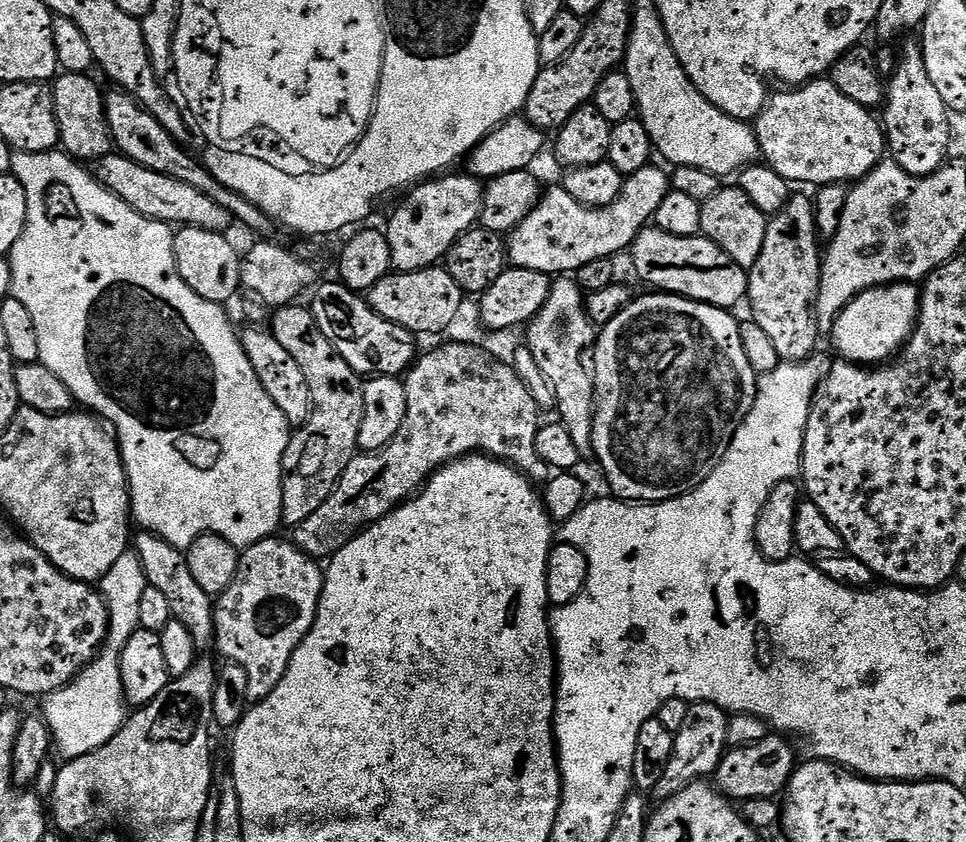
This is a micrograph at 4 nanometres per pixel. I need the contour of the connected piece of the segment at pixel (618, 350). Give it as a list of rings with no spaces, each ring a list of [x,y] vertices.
[[[662,291],[652,295],[656,296],[637,295],[610,323],[603,325],[594,347],[595,412],[592,416],[592,446],[595,459],[612,487],[613,497],[625,502],[659,502],[693,492],[719,466],[730,446],[738,417],[746,404],[744,384],[755,385],[758,380],[757,373],[752,371],[750,360],[746,358],[746,352],[742,350],[741,321],[735,320],[729,309],[701,304],[698,300],[687,300],[685,296],[674,296]]]

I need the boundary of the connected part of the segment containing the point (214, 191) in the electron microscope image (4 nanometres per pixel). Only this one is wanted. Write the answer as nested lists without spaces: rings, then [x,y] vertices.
[[[112,90],[112,93],[109,91],[105,95],[104,106],[107,110],[108,129],[111,130],[113,145],[121,155],[131,158],[139,165],[146,166],[147,169],[154,170],[155,173],[178,178],[178,182],[186,182],[186,186],[194,186],[194,190],[202,190],[202,194],[214,198],[214,202],[218,202],[218,206],[226,206],[226,210],[230,210],[233,221],[240,223],[241,220],[250,231],[260,235],[257,237],[271,237],[268,235],[271,234],[272,228],[274,229],[274,221],[265,212],[258,210],[258,206],[246,202],[246,198],[242,198],[234,190],[222,186],[204,169],[203,163],[197,157],[195,160],[183,148],[185,145],[181,141],[175,140],[150,113],[141,108],[132,96],[119,90]]]

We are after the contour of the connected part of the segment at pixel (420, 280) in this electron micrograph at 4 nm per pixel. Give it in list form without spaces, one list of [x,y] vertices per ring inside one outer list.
[[[433,266],[422,270],[414,270],[413,272],[393,271],[366,293],[368,304],[382,318],[402,326],[406,331],[413,334],[425,332],[428,336],[434,335],[435,332],[438,332],[438,334],[446,332],[448,325],[453,321],[454,314],[457,313],[458,306],[461,306],[465,298],[466,293],[458,286],[458,282],[454,282],[454,278],[450,278],[450,274],[443,266]]]

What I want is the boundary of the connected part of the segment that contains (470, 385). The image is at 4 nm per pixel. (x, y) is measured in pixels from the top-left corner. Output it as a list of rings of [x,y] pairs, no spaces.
[[[442,344],[441,348],[436,348],[425,356],[423,353],[403,377],[406,392],[404,417],[392,441],[376,452],[360,452],[353,456],[328,501],[318,506],[318,510],[314,510],[306,522],[295,525],[294,543],[306,555],[313,558],[335,557],[342,546],[353,543],[364,529],[379,525],[381,520],[395,512],[401,504],[411,501],[444,465],[473,454],[483,454],[493,461],[511,466],[536,486],[543,486],[552,479],[553,468],[538,458],[538,420],[524,413],[537,411],[538,405],[528,385],[516,373],[515,367],[496,361],[489,353],[474,345]]]

